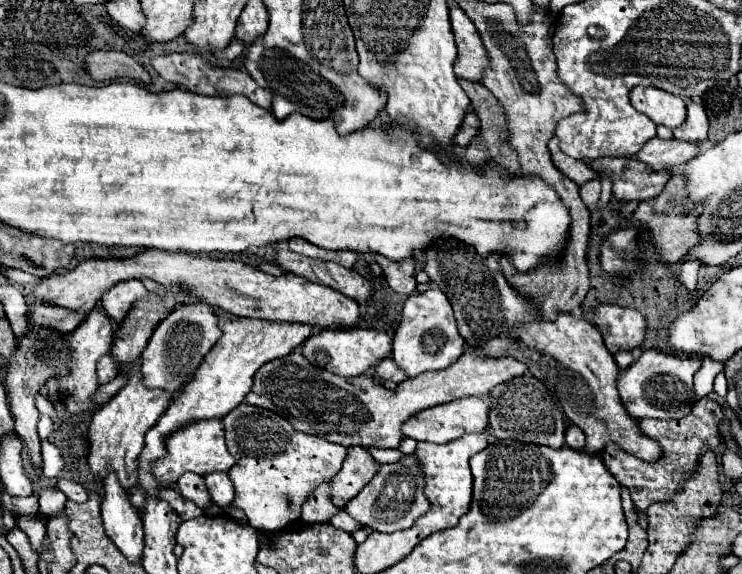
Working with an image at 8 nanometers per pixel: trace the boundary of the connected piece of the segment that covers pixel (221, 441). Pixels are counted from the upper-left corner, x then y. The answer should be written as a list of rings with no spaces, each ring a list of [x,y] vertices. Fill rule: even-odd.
[[[201,420],[201,422],[193,422],[181,428],[181,432],[175,432],[167,438],[167,456],[153,464],[153,472],[157,480],[165,484],[175,484],[179,476],[185,472],[207,476],[211,472],[229,472],[233,464],[235,460],[227,452],[225,438],[223,438],[223,422],[221,420]]]

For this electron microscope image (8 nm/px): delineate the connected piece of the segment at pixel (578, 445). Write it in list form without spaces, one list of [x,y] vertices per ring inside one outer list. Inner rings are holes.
[[[571,426],[571,428],[567,430],[567,440],[565,440],[565,444],[567,444],[569,448],[583,450],[583,446],[585,446],[585,434],[583,434],[577,426]]]

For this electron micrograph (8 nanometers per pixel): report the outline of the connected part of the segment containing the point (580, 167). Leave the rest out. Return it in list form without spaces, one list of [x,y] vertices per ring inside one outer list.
[[[551,138],[551,140],[549,140],[549,152],[551,152],[551,158],[553,158],[555,168],[557,168],[561,174],[565,174],[569,180],[573,180],[575,184],[585,184],[585,182],[589,182],[591,178],[599,178],[599,176],[591,170],[591,166],[587,166],[589,162],[575,160],[575,158],[563,154],[563,152],[559,150],[557,138]]]

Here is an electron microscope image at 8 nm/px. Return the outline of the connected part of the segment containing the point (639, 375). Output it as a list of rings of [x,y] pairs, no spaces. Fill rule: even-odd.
[[[643,350],[643,354],[623,372],[617,376],[617,390],[627,414],[633,420],[641,418],[683,418],[689,414],[691,406],[695,404],[693,392],[693,374],[699,370],[699,358],[681,358],[663,354],[657,350]]]

